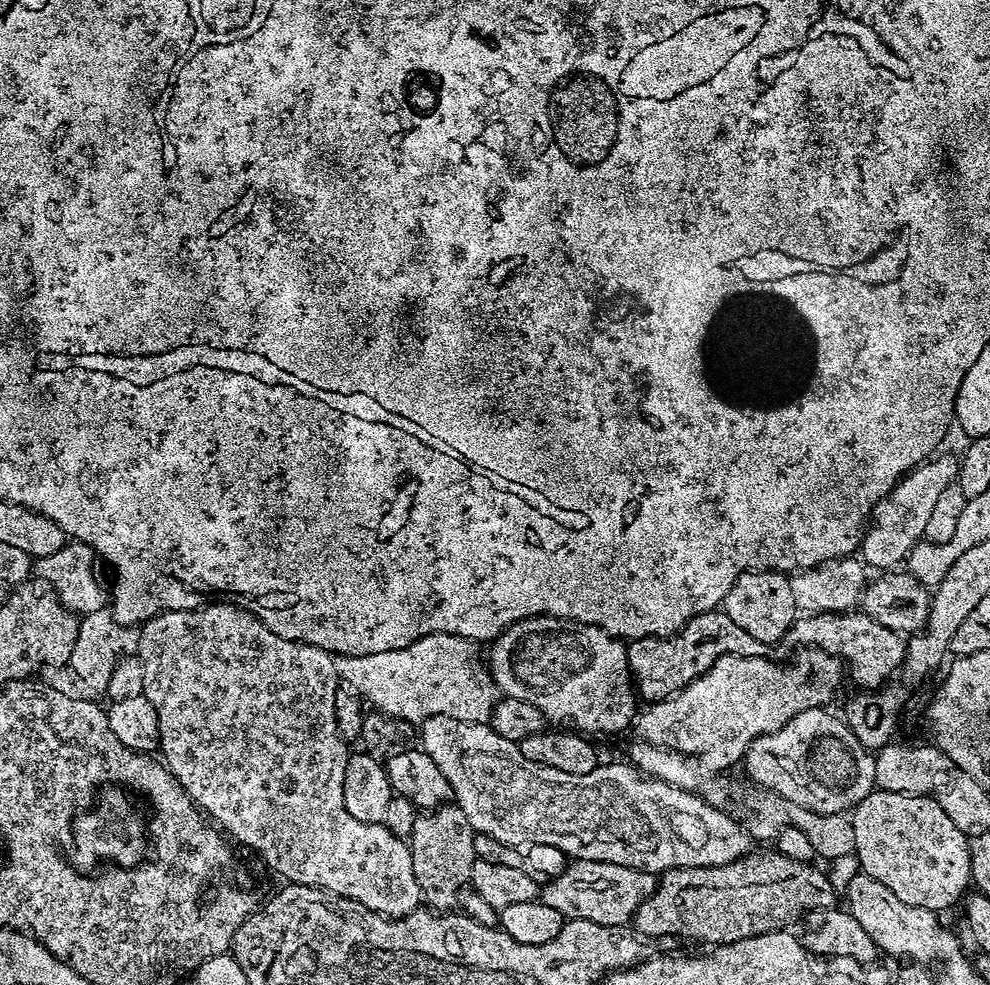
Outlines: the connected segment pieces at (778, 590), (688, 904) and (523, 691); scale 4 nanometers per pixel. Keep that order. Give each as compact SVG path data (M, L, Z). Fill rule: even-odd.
M744 572L734 586L728 588L722 610L734 623L742 626L746 634L758 638L758 642L766 646L779 645L798 618L792 581L783 572Z
M777 850L753 851L741 860L722 866L705 868L671 868L659 877L656 893L645 900L634 917L635 931L644 936L681 936L684 940L697 940L707 946L733 944L742 938L779 932L801 913L816 912L820 908L837 907L838 890L830 882L827 871L815 868L815 863L788 860Z
M532 616L529 620L520 620L519 623L512 624L499 639L491 641L490 648L492 648L492 660L490 656L492 679L495 680L497 689L505 697L530 702L530 706L538 706L538 710L542 710L545 721L552 723L553 720L556 723L553 725L563 726L580 734L591 734L593 737L608 736L611 732L624 732L631 726L632 719L636 716L638 692L634 687L632 667L628 664L628 644L623 639L614 637L593 624L579 624L577 620L559 620L556 616Z

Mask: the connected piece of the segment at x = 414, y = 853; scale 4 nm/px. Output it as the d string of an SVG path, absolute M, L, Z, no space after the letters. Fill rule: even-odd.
M441 805L425 814L417 815L414 830L408 837L415 878L423 901L435 911L448 912L459 905L462 891L471 881L476 862L475 832L459 805Z

